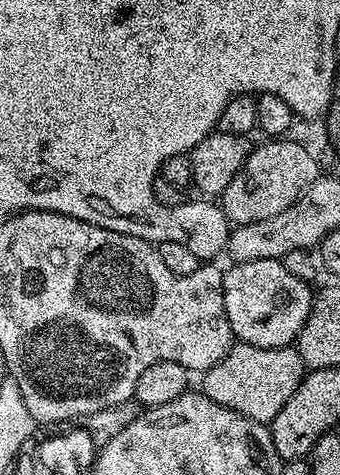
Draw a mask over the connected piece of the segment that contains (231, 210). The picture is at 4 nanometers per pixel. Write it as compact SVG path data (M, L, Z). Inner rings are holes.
M268 139L251 150L242 163L238 175L230 179L222 194L222 212L233 226L258 223L258 219L274 219L274 215L286 211L321 176L322 170L314 153L304 145L289 139Z

